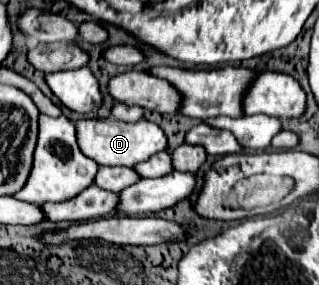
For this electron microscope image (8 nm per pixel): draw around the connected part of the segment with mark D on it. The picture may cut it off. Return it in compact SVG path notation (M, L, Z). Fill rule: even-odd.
M86 117L86 119L78 119L74 125L78 133L78 147L82 149L82 153L104 167L116 167L116 165L134 167L136 163L146 161L154 153L166 149L164 131L158 129L156 123L146 119L140 119L136 123L124 123L114 117L108 117L108 119Z

